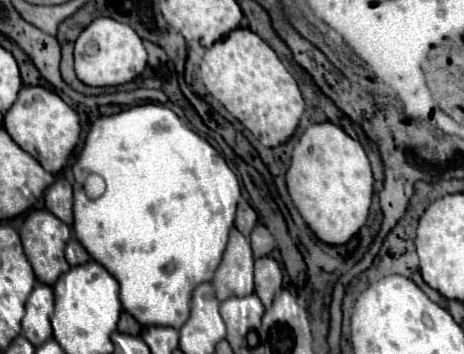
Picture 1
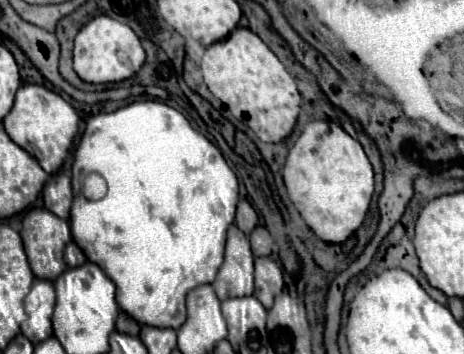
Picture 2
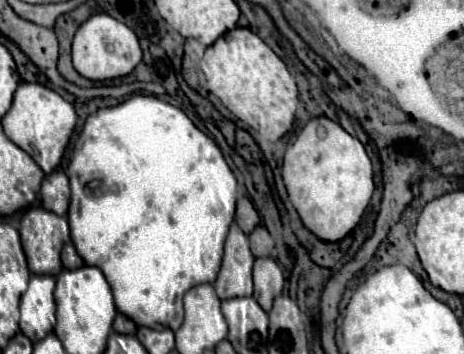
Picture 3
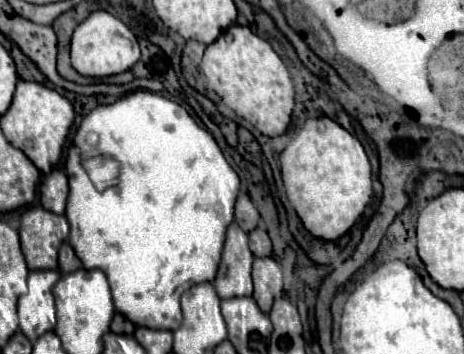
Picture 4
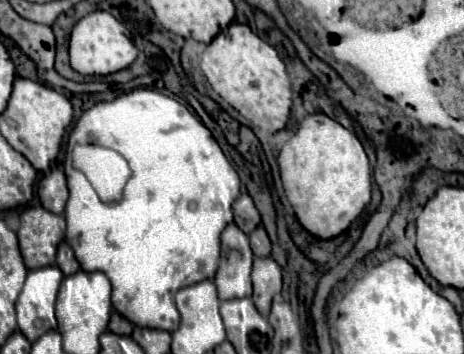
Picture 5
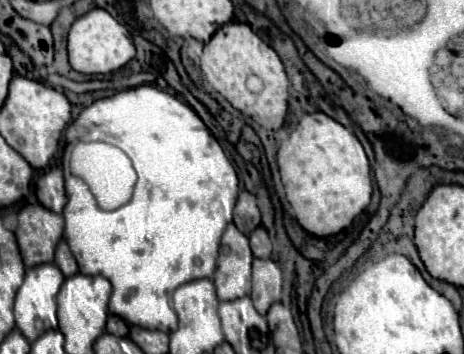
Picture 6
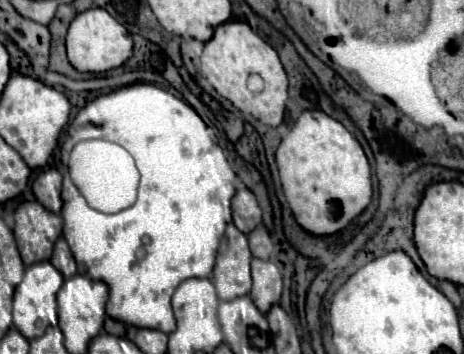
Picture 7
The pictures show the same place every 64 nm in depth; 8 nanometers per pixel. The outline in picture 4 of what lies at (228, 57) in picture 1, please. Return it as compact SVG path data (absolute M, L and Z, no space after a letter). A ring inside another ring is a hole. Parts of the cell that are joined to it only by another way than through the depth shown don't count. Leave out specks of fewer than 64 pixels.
M234 22L232 28L212 42L204 52L202 72L208 86L224 100L224 104L264 136L276 138L286 132L294 110L294 86L288 68L272 46L258 38L248 26Z

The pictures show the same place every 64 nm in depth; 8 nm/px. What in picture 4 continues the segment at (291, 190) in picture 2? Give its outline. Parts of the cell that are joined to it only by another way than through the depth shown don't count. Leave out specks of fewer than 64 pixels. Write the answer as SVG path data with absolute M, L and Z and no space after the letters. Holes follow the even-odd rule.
M316 116L306 120L298 136L280 154L280 168L282 168L282 180L288 200L296 208L304 228L322 240L338 240L340 236L344 236L360 218L366 204L374 195L372 167L360 140L352 136L348 130L344 130L338 122L330 120L328 116Z

